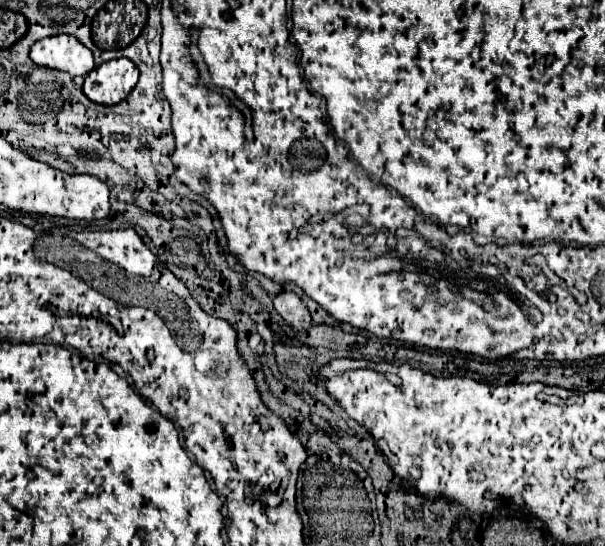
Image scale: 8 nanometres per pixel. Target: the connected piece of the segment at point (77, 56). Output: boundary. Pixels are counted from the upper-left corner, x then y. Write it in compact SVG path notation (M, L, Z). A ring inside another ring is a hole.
M55 34L37 40L31 46L31 60L39 66L69 72L71 76L85 76L95 68L91 50L71 34Z

